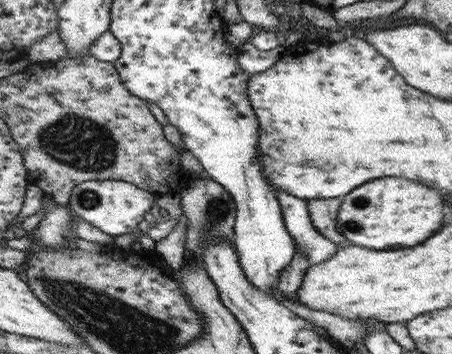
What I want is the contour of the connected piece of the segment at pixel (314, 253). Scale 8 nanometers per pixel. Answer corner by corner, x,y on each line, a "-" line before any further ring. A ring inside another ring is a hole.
284,190
276,191
276,197
282,206
287,230
291,233
295,246
303,249
309,265
330,259
338,251
338,246
323,237
312,223
307,201

